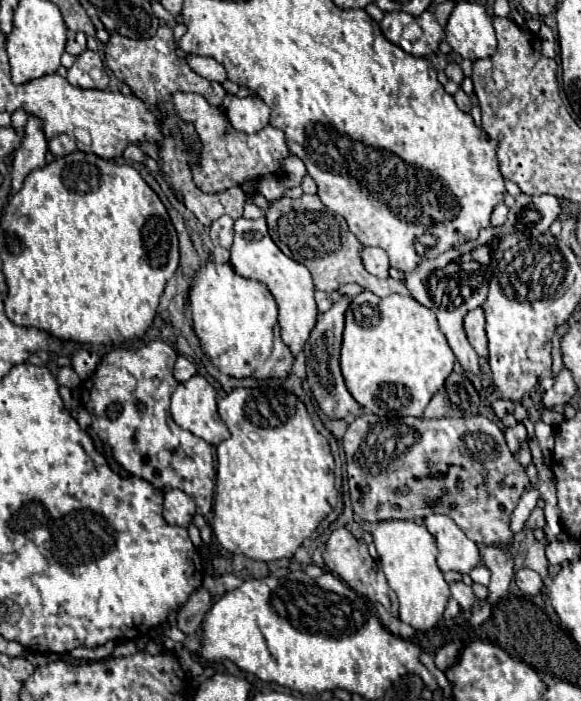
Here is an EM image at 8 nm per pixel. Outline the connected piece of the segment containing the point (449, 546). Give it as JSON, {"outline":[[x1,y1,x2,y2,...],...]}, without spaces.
{"outline":[[447,515,425,517,425,527,437,539,439,547,437,563,441,571,457,571,463,575,481,563,477,545,451,521,451,517]]}

